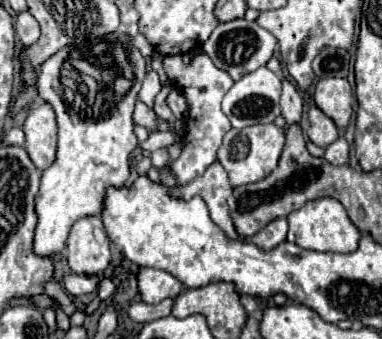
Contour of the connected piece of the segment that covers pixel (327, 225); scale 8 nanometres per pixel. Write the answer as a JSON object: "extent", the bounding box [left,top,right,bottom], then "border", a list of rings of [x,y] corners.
{"extent":[287,198,361,252],"border":[[[335,198],[311,200],[305,206],[301,206],[299,210],[293,210],[287,216],[287,220],[289,220],[287,240],[301,248],[309,248],[309,250],[317,250],[317,252],[355,252],[357,250],[361,234],[355,228],[355,224],[349,220],[341,202]]]}

